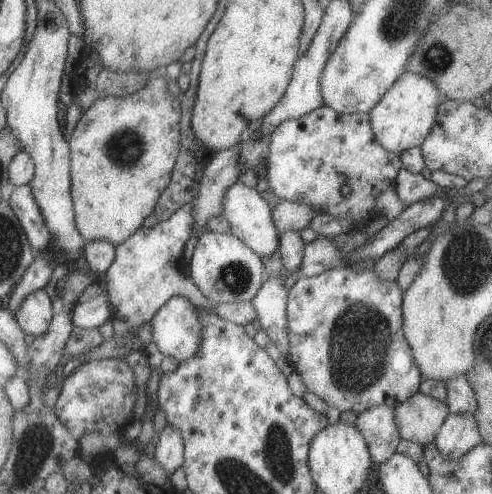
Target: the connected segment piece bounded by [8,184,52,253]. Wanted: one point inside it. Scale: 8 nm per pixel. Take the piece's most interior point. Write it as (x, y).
(21, 201)

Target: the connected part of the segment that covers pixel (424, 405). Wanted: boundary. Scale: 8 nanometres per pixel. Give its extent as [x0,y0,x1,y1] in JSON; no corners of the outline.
[394,393,450,447]

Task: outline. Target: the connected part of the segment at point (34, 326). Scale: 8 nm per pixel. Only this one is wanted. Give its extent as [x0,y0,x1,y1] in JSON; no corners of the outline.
[15,289,53,336]

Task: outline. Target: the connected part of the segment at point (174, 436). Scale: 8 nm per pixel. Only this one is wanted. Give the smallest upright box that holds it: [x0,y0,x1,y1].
[155,425,185,477]

